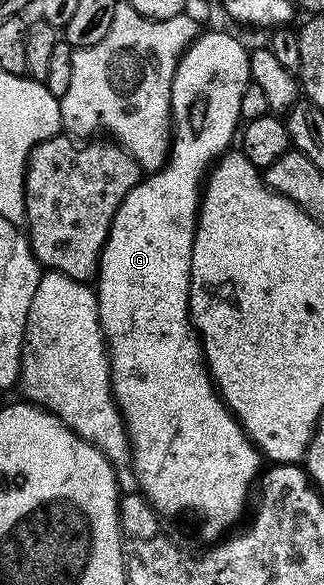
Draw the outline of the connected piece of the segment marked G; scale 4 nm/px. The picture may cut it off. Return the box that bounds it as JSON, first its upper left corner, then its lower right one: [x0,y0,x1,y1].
[96,32,264,540]

